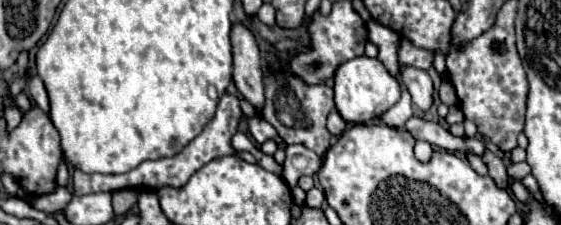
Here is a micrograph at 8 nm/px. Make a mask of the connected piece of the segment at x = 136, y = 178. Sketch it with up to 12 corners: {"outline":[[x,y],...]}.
{"outline":[[225,93],[215,117],[177,155],[121,175],[73,171],[75,195],[183,187],[213,159],[237,155],[243,113]]}

